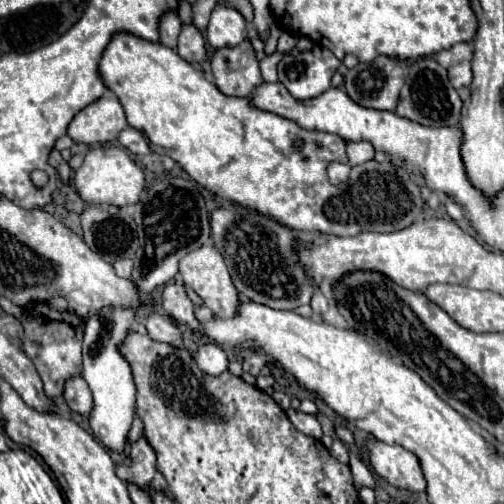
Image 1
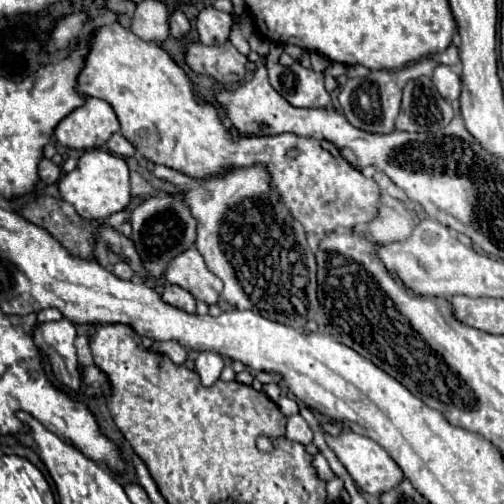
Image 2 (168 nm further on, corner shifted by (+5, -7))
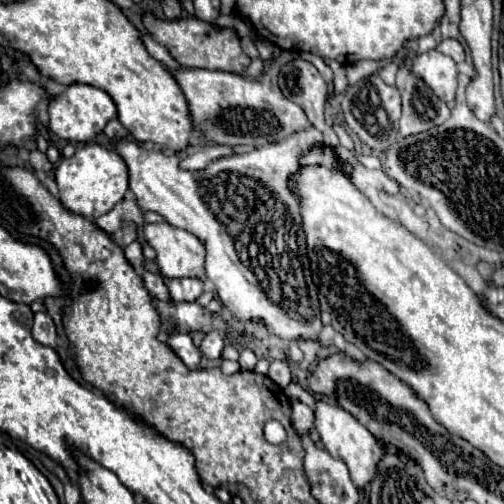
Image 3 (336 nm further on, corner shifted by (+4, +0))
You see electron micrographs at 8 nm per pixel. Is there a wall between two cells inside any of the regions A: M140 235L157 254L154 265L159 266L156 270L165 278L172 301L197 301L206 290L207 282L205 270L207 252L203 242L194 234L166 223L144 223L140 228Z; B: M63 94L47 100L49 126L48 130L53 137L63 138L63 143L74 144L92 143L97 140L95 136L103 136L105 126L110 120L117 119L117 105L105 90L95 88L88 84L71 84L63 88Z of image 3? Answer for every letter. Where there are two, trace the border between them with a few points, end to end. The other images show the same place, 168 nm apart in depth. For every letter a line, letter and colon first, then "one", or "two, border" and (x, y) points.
A: two, border (166, 280), (174, 277), (197, 277), (205, 282)
B: one

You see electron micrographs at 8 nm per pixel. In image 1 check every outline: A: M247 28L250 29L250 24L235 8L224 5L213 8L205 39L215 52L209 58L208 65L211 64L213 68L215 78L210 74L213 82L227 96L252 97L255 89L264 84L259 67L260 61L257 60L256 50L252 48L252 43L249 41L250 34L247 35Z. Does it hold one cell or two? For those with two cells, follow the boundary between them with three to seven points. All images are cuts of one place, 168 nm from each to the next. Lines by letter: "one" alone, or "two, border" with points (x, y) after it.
A: two, border (248, 39), (246, 38), (232, 47), (220, 47), (215, 51)

